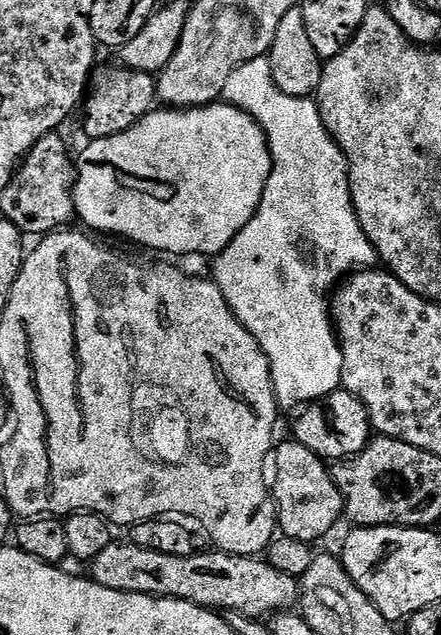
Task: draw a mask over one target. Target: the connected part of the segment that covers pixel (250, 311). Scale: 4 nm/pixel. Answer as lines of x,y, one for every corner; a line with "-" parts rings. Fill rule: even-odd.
268,56
238,67
231,75
229,88
223,97
236,109
250,113
265,130
265,138
269,140
269,150
273,156
273,174
267,179
263,199
251,223
247,223
247,227
243,227
243,231
231,239
222,253
216,254
214,261
217,262
213,265
211,277
223,291
225,301
232,307
234,315
247,327
247,331
251,331
267,355
278,402
282,406
301,407
342,388
341,342
337,339
331,320
331,305
327,294
354,271
376,266
379,258
357,217
350,185
349,161
345,158
344,150
337,145
336,138
329,133
321,106
316,100
284,93
273,78

